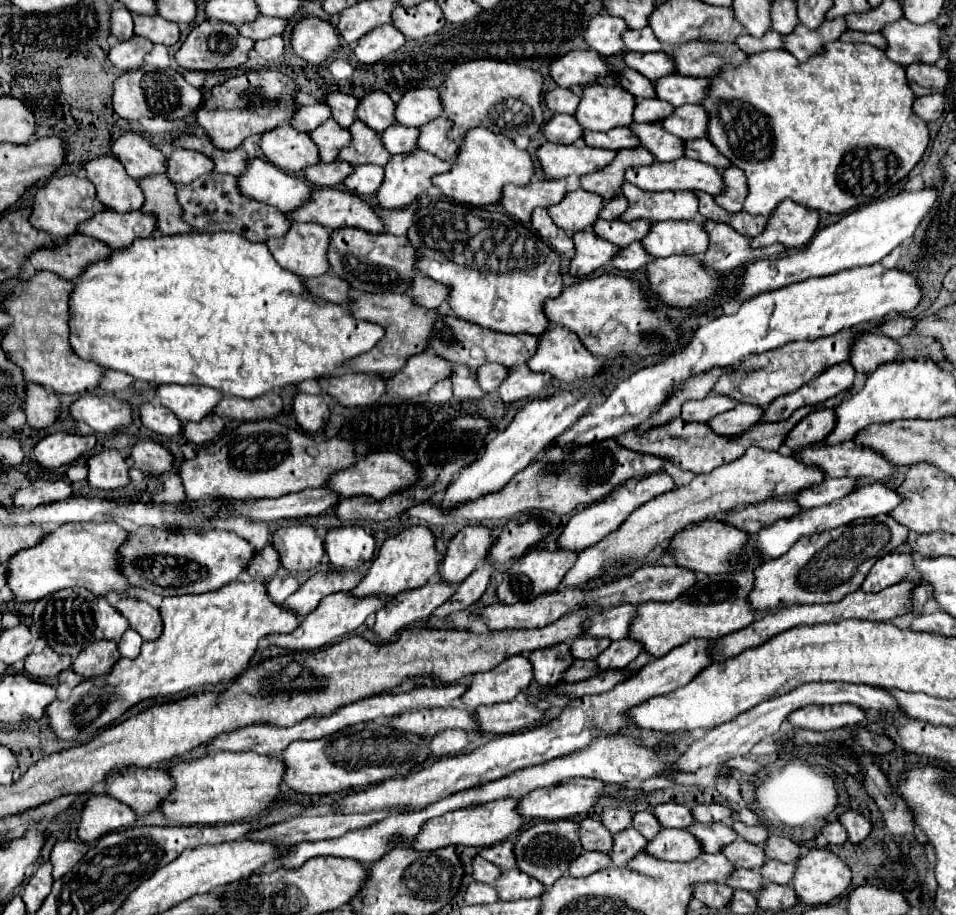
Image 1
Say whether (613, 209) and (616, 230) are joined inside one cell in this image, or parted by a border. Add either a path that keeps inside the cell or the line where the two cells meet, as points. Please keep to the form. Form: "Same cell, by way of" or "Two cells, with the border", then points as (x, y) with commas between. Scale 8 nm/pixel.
Two cells, with the border (600, 219), (605, 219), (608, 221), (621, 219)

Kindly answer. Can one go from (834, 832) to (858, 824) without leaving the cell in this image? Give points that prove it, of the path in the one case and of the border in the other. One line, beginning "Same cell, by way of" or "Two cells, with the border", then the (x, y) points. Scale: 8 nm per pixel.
Two cells, with the border (836, 819), (843, 825), (843, 828), (845, 828), (845, 830), (847, 831), (848, 844)

